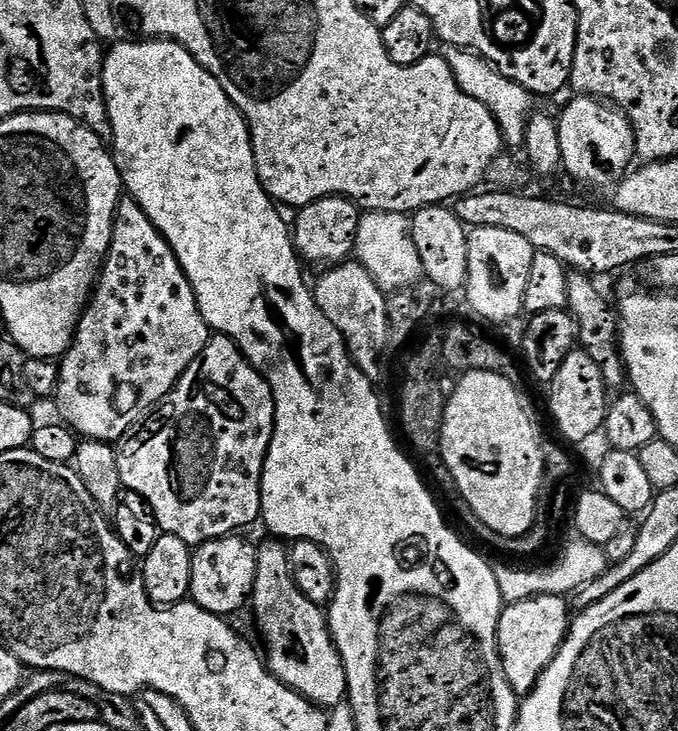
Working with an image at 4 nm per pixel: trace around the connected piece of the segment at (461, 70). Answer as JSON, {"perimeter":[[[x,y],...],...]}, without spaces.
{"perimeter":[[[445,44],[439,49],[438,55],[450,66],[460,89],[466,94],[470,94],[470,98],[478,98],[478,102],[482,102],[482,106],[486,106],[486,110],[490,110],[490,114],[494,114],[500,127],[500,133],[504,136],[505,145],[523,145],[528,117],[534,111],[532,93],[527,92],[522,86],[518,86],[518,82],[506,78],[487,60],[483,60],[476,53],[468,51],[467,48],[455,48]]]}

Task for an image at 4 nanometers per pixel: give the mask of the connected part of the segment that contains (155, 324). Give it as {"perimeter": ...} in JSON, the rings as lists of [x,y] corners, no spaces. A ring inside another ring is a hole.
{"perimeter":[[[121,199],[112,223],[112,241],[94,291],[74,325],[74,335],[58,364],[60,373],[54,401],[60,411],[59,419],[89,440],[119,440],[141,413],[168,395],[176,379],[190,366],[197,352],[203,350],[205,339],[206,325],[196,305],[196,295],[180,269],[174,250],[135,200]]]}

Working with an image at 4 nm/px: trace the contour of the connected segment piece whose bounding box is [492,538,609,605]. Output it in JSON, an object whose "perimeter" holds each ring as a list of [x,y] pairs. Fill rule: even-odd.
{"perimeter":[[[576,538],[573,544],[564,548],[564,553],[553,564],[545,568],[507,568],[498,562],[492,564],[492,573],[498,582],[498,590],[505,605],[522,602],[531,596],[563,596],[575,593],[586,582],[598,578],[608,568],[609,561],[601,545],[592,544],[589,540]]]}

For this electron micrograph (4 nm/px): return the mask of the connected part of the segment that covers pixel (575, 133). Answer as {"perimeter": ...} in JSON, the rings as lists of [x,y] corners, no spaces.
{"perimeter":[[[577,95],[572,99],[576,100],[558,112],[563,171],[568,171],[578,183],[588,188],[611,189],[633,167],[636,132],[628,115],[611,103],[594,96]]]}

